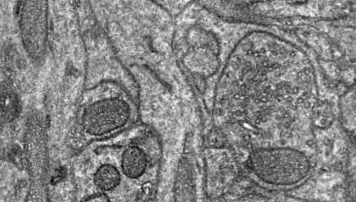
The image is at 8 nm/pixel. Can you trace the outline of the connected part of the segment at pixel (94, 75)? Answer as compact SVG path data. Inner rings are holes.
M96 28L84 33L82 38L87 58L85 90L103 82L114 82L121 86L134 102L138 102L138 84L117 59L107 36Z

